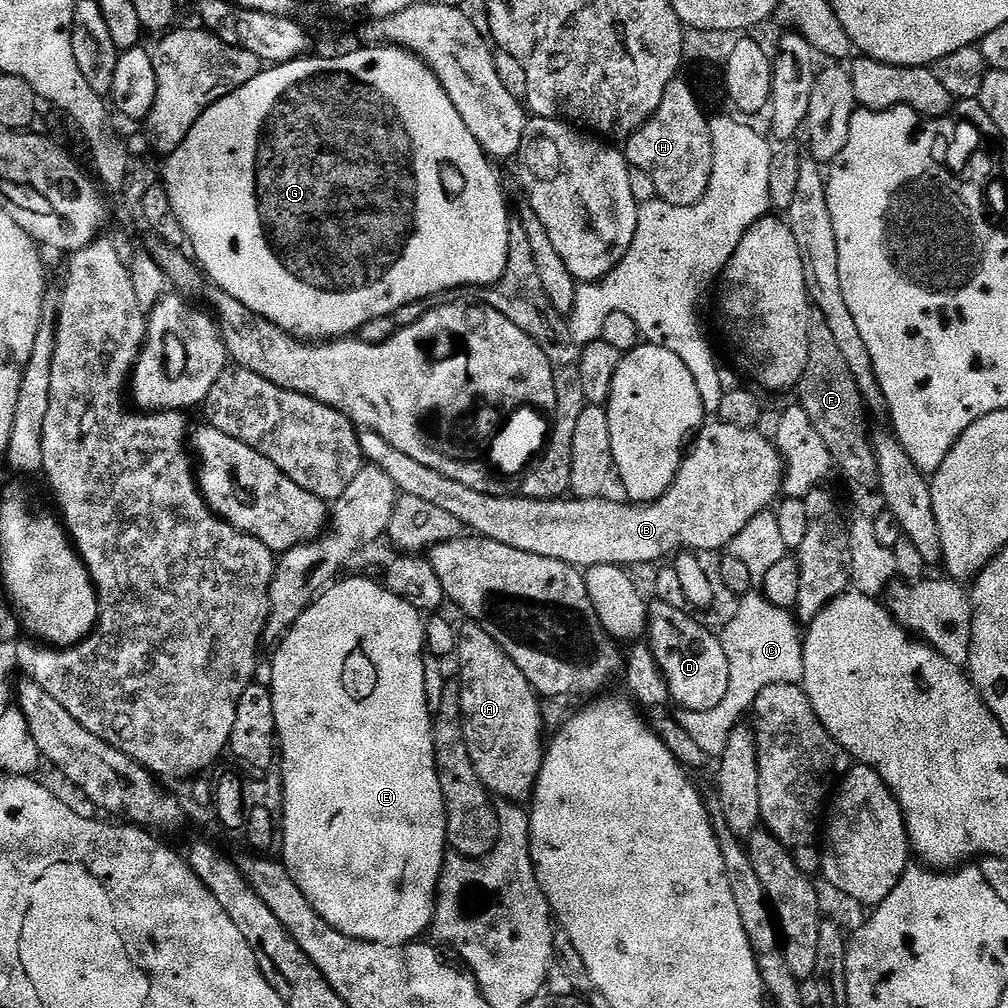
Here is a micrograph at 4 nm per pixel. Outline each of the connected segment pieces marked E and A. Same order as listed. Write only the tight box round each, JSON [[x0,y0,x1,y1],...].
[[270,576,449,944],[458,622,546,806]]

